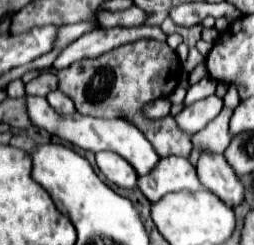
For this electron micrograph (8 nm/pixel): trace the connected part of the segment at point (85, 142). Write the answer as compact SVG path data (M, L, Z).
M27 95L27 111L29 117L33 121L33 125L43 127L45 131L49 131L51 135L57 135L59 139L73 143L81 149L89 149L93 153L97 151L113 151L117 155L121 155L135 171L137 175L147 175L151 173L151 169L155 167L155 163L159 161L159 155L155 153L155 149L151 147L151 143L145 139L145 135L131 123L127 123L125 119L97 119L97 117L85 117L85 115L61 115L55 113L53 107L47 103L45 97L31 97Z

